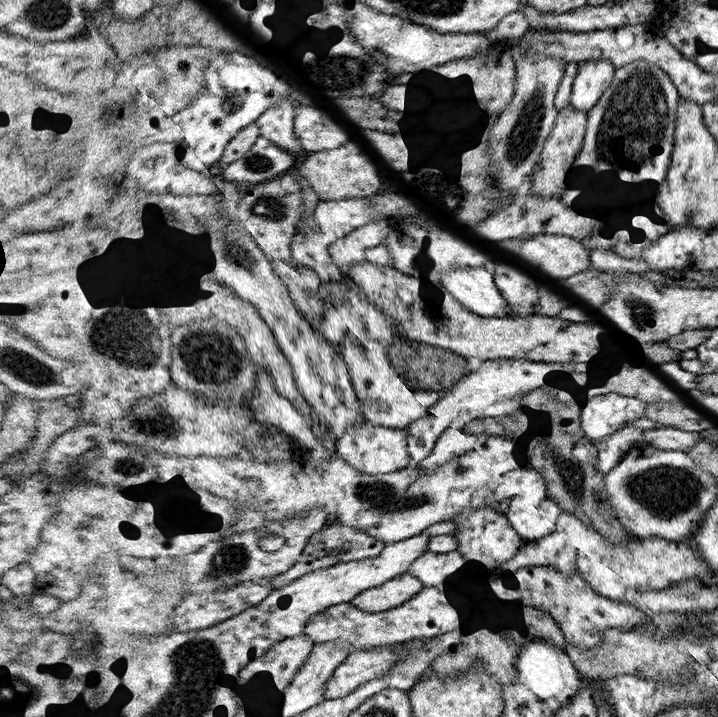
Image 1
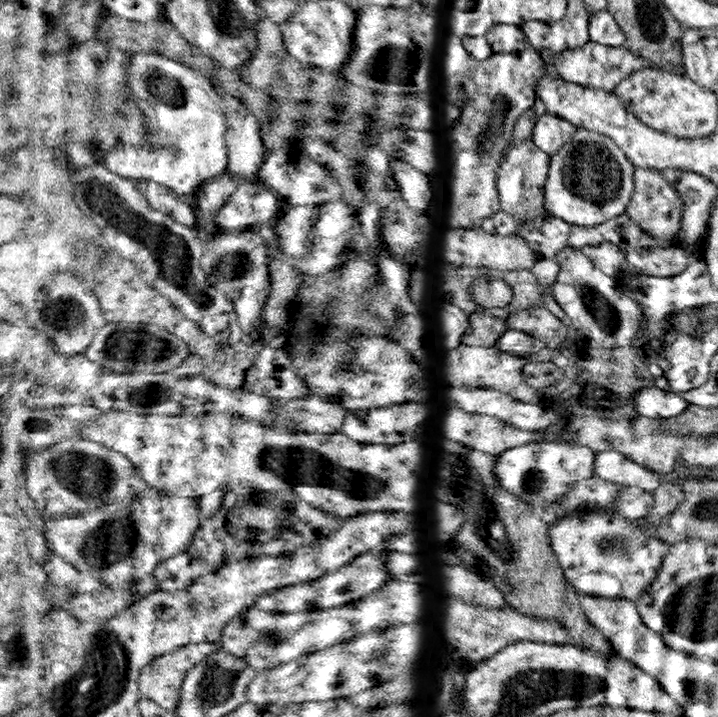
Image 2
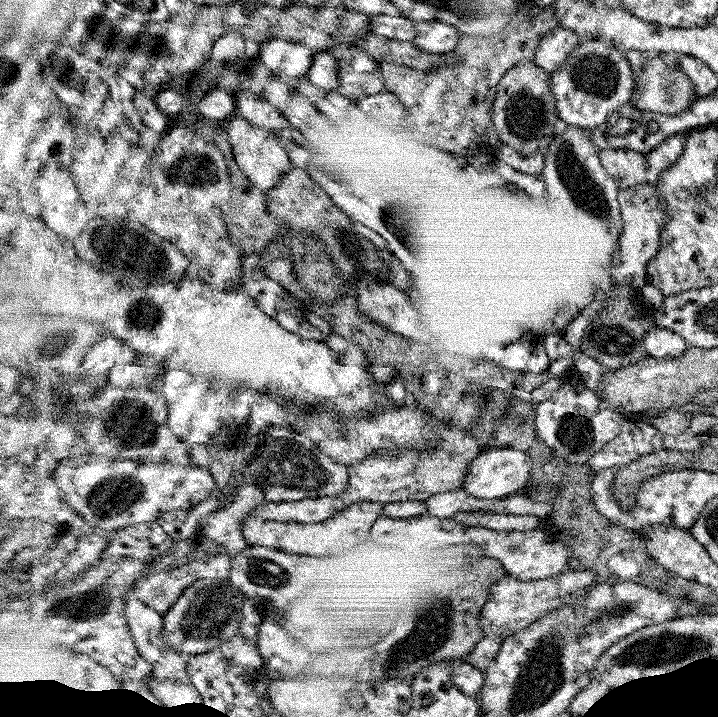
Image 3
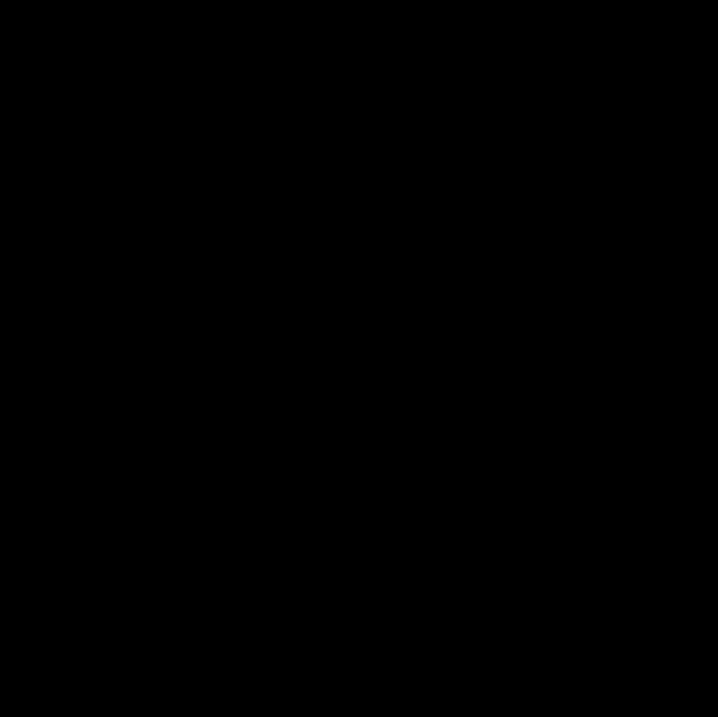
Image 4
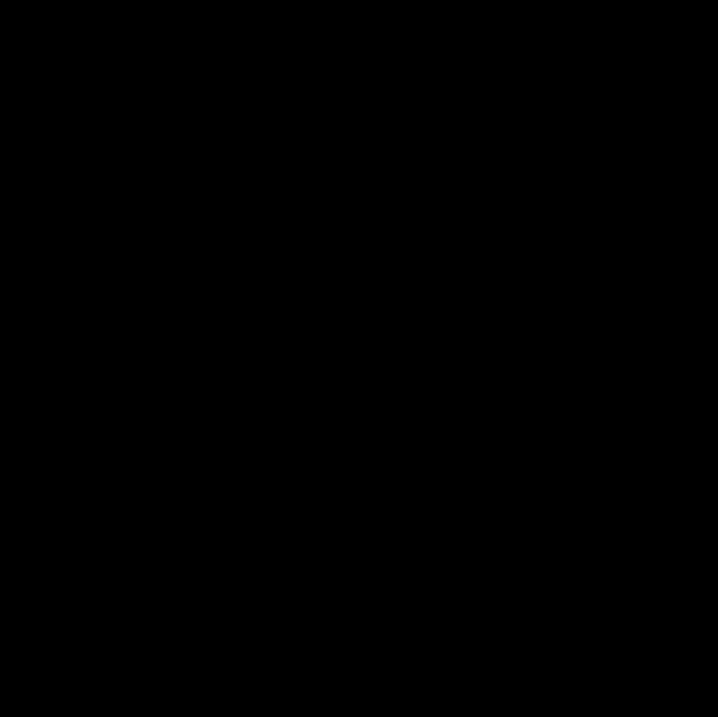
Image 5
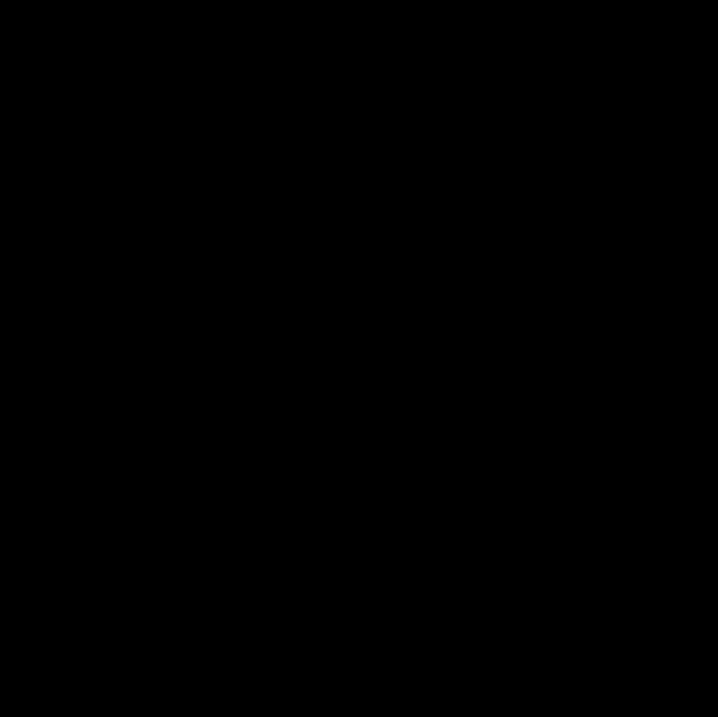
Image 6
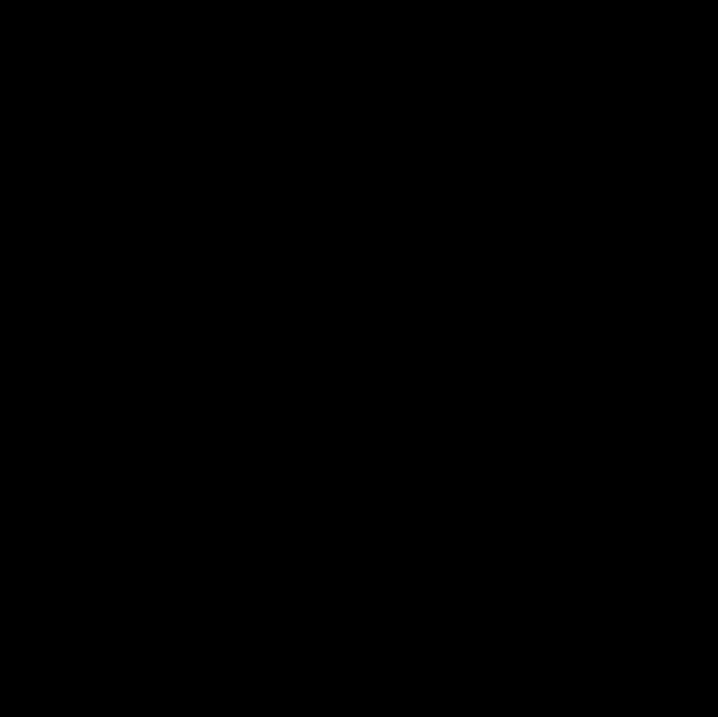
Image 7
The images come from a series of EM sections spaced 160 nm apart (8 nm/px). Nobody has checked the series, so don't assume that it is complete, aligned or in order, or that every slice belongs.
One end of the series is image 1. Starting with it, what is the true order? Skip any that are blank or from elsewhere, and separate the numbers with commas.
1, 2, 3

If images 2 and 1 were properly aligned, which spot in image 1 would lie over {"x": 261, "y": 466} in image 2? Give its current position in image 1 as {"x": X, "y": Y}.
{"x": 352, "y": 507}

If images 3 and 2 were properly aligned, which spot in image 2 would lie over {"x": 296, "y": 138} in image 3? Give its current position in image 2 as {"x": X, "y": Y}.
{"x": 352, "y": 224}

